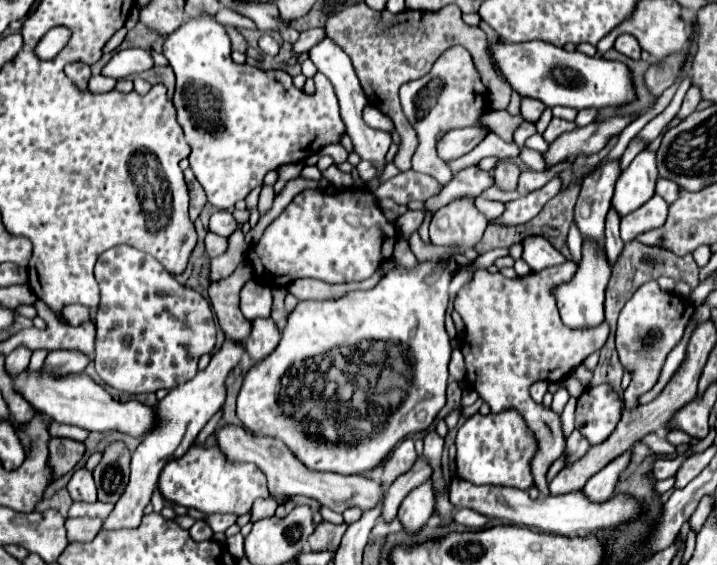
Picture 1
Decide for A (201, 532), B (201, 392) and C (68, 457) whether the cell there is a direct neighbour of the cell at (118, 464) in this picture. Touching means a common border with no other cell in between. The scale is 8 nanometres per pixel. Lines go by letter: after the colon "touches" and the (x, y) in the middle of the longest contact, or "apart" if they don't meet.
A: apart
B: touches (128, 479)
C: apart

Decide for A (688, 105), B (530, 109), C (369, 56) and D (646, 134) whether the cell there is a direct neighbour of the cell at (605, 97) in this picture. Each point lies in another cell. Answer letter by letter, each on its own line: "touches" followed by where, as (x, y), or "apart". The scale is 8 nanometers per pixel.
A: apart
B: touches (535, 98)
C: touches (498, 71)
D: apart

